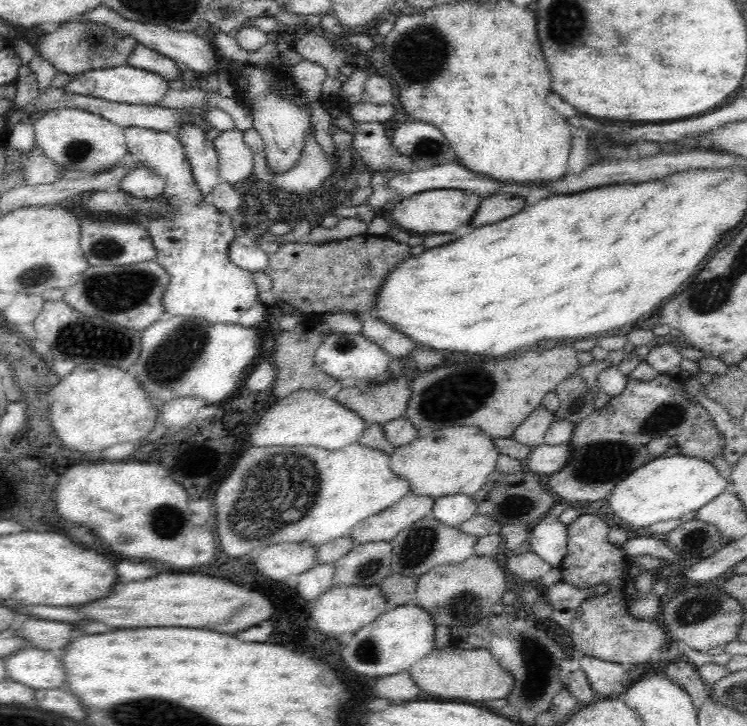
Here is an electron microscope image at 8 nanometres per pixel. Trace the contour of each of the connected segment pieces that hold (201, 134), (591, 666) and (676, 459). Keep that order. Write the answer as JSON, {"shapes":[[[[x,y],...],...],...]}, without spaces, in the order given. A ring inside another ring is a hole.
{"shapes":[[[[189,122],[183,124],[181,130],[178,131],[178,139],[180,139],[180,144],[184,147],[187,159],[189,160],[196,186],[204,197],[208,197],[212,188],[221,181],[218,172],[219,160],[213,141],[208,139],[206,132]]],[[[586,655],[580,658],[579,663],[599,698],[619,696],[626,688],[628,682],[621,664]]],[[[680,453],[664,454],[654,457],[624,478],[607,499],[614,516],[636,529],[662,520],[680,519],[683,514],[706,506],[730,489],[731,482],[720,476],[711,461]]]]}

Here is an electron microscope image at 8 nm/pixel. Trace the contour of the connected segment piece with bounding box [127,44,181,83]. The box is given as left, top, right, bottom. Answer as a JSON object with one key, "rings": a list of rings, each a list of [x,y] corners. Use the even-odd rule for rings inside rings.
{"rings":[[[141,44],[134,47],[134,51],[127,59],[127,65],[152,71],[164,77],[168,83],[179,79],[180,76],[180,64]]]}

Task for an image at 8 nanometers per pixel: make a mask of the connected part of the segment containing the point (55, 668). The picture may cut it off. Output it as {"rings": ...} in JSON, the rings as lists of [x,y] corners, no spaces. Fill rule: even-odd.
{"rings":[[[26,647],[2,658],[7,679],[34,689],[64,688],[66,671],[60,662],[60,653]]]}

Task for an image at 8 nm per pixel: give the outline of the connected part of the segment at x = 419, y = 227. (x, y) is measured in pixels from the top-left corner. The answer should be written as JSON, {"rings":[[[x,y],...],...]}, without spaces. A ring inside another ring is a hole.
{"rings":[[[426,190],[424,194],[414,194],[396,203],[392,218],[398,223],[400,229],[418,232],[418,234],[422,232],[463,232],[469,229],[472,217],[480,203],[476,194],[462,192],[462,190]]]}

